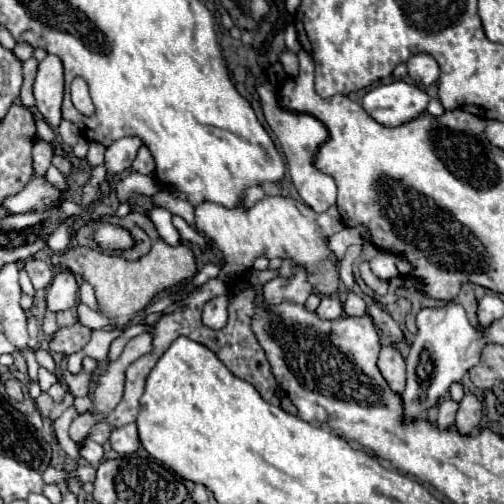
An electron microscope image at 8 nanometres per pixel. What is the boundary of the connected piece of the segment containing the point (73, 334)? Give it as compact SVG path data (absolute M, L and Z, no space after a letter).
M75 324L69 328L59 328L49 342L49 350L57 354L73 354L79 352L89 342L91 330L83 324Z

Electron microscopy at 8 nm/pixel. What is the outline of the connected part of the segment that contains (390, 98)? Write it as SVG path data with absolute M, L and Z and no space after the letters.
M395 80L391 84L381 84L373 90L369 90L361 104L363 108L385 126L399 126L421 112L425 112L429 102L429 96L403 80Z

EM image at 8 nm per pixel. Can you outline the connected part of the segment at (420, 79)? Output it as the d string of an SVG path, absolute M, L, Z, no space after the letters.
M415 54L407 60L407 68L409 68L409 76L417 78L417 84L429 86L433 82L437 82L439 78L439 64L435 62L435 58L431 54Z

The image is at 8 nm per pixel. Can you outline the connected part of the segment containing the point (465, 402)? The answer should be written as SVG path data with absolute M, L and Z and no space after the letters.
M467 392L459 404L459 410L457 410L457 420L455 420L455 426L461 434L469 434L473 428L479 426L483 418L483 404L479 402L479 398L471 392Z

